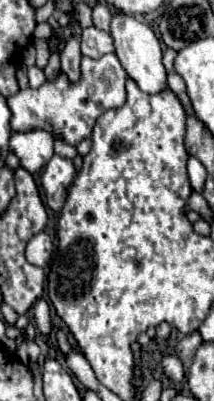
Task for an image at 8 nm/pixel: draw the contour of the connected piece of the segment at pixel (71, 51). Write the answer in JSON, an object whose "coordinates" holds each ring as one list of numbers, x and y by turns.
{"coordinates":[[74,27,74,37,66,43,62,57,62,73,68,77,68,81,80,81,80,27]]}

